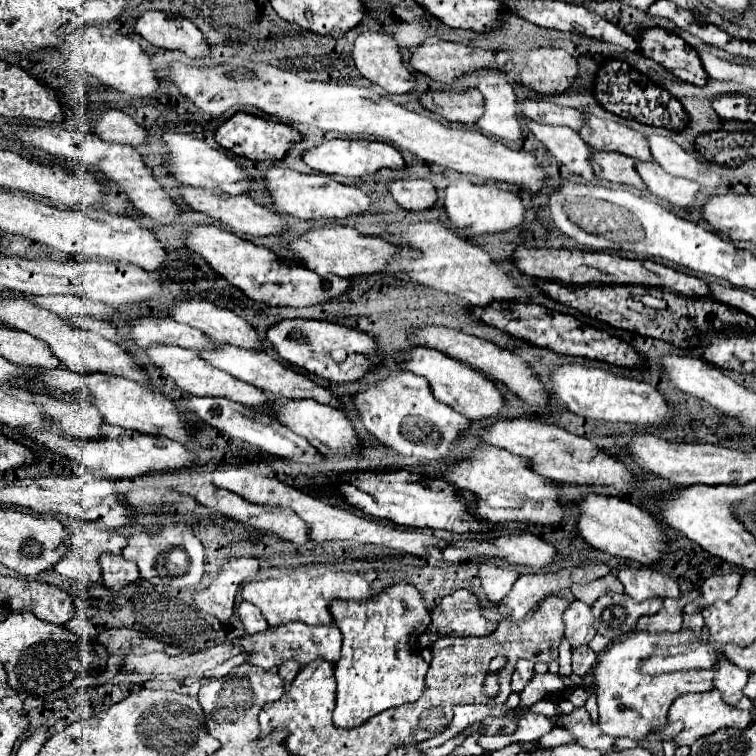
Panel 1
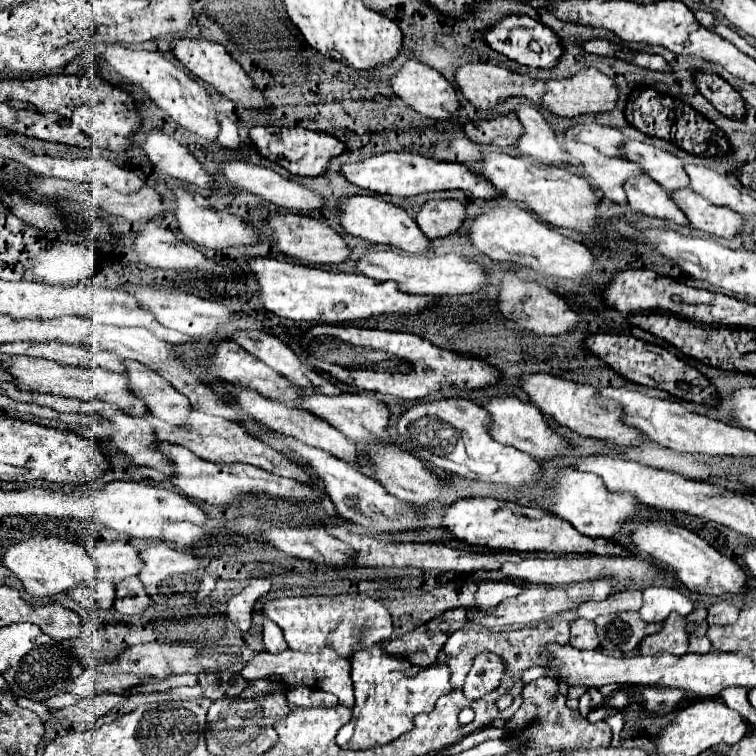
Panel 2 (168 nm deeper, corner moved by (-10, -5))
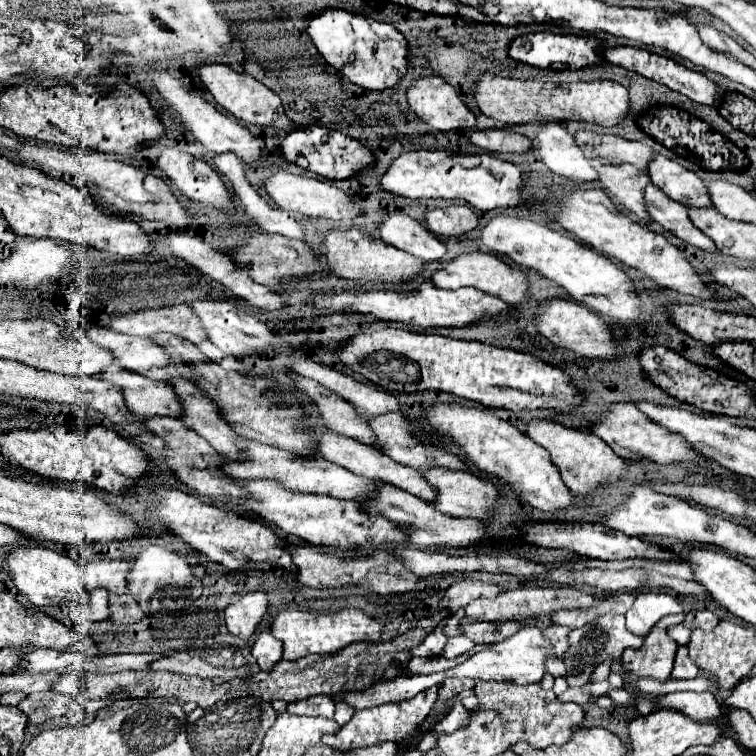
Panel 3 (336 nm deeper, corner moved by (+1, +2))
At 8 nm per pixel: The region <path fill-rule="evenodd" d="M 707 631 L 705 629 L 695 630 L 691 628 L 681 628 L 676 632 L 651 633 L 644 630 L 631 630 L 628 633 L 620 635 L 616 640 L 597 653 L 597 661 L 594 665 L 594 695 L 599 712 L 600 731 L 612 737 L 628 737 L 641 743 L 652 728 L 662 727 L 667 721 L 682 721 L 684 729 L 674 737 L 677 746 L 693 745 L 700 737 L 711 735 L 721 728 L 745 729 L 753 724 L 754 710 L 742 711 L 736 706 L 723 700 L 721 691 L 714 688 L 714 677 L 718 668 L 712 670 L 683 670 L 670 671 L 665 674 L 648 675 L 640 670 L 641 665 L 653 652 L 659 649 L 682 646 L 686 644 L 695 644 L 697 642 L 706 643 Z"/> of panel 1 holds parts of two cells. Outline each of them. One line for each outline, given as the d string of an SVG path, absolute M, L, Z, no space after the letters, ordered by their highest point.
M681 628L676 632L651 633L631 630L597 653L594 665L594 695L599 712L600 731L612 737L628 737L641 743L652 728L662 727L667 721L668 711L675 699L689 693L703 693L714 689L714 677L718 668L712 670L670 671L665 674L648 675L640 670L641 665L659 649L706 643L707 631Z
M714 688L703 693L681 695L673 701L667 719L670 722L682 721L684 723L684 729L674 737L674 740L677 746L690 746L700 737L711 735L721 728L745 729L750 727L753 724L753 712L754 710L742 711L742 709L725 702L721 691Z

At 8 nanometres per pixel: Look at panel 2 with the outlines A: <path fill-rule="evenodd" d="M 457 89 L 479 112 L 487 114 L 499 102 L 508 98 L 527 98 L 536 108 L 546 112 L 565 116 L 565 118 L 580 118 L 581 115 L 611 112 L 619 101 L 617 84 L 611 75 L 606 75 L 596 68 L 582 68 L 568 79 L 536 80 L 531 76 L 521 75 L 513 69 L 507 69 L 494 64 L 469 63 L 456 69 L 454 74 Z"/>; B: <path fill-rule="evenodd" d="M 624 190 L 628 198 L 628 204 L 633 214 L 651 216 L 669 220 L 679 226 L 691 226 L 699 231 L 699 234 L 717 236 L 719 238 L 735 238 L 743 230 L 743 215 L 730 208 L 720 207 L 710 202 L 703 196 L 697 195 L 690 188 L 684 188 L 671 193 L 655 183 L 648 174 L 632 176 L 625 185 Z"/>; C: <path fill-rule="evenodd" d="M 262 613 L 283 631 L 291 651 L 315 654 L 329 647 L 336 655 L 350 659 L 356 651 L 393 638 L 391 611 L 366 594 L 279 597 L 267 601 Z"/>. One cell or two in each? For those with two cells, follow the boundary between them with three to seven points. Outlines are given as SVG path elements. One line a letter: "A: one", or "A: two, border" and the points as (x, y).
A: one
B: two, border (670, 193), (670, 197), (683, 212), (690, 225)
C: one

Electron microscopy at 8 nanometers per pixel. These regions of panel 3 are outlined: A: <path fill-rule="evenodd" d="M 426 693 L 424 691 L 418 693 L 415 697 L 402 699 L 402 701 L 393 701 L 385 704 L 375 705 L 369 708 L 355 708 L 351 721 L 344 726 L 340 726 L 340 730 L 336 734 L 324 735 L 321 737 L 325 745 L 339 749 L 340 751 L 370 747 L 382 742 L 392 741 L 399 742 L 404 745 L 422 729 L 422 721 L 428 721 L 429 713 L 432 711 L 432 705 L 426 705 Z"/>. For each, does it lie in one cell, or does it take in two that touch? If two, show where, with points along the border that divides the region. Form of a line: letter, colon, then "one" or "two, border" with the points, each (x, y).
A: one

